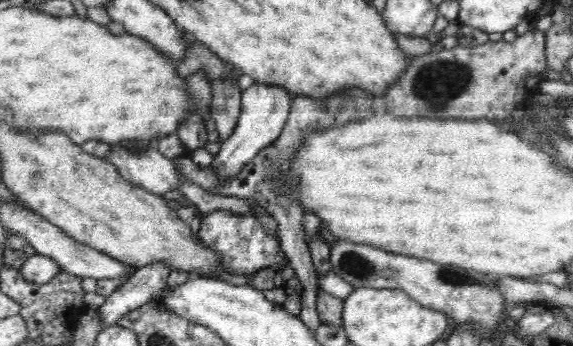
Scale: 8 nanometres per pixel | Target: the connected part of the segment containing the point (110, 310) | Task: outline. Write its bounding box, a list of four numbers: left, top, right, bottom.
[97,261,170,328]

